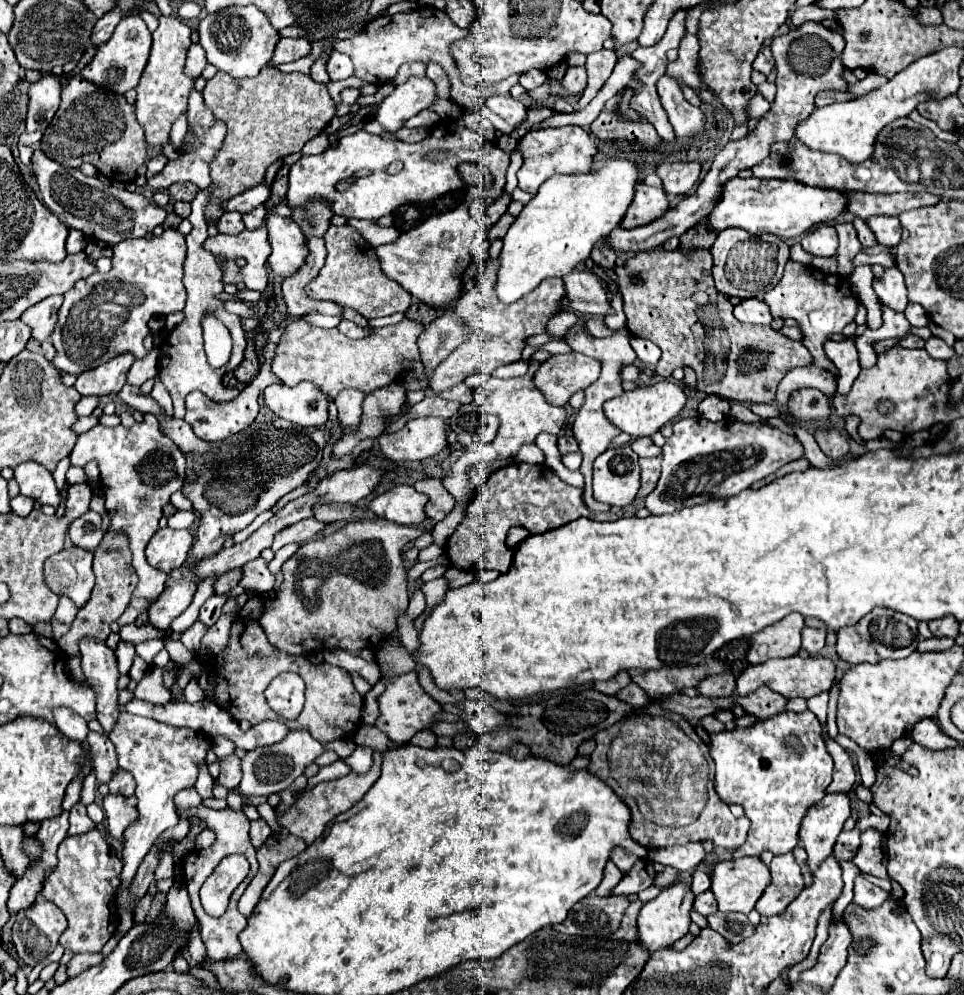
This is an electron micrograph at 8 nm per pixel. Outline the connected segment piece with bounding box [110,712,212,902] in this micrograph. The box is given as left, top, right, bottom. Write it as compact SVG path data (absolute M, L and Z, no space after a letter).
M122 712L118 716L118 726L114 726L110 740L116 746L120 768L128 770L138 782L138 820L134 820L124 832L124 848L122 848L122 874L118 886L118 902L136 902L130 892L132 880L144 856L154 846L156 838L170 826L178 824L178 814L174 808L174 794L182 788L190 788L196 782L198 768L196 762L202 762L206 752L212 748L212 740L206 734L198 734L190 728L176 728L154 718L136 716L130 712Z

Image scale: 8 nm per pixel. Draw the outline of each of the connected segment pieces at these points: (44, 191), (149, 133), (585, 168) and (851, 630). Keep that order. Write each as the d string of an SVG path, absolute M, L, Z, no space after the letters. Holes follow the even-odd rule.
M36 148L32 156L32 170L40 186L40 194L50 212L54 212L68 228L84 232L90 240L102 240L110 246L126 238L142 238L166 220L166 210L150 202L138 192L118 190L98 176L84 176L80 168L66 168L50 160Z
M160 16L158 20L160 20L160 26L152 34L154 44L152 44L144 74L140 78L140 84L136 86L138 98L134 104L138 122L144 128L144 140L150 148L162 148L170 140L172 124L186 112L188 96L194 90L194 82L196 82L196 78L186 76L184 72L186 54L192 44L190 26L176 16Z
M560 126L560 128L540 128L528 132L518 148L522 152L522 190L536 194L540 184L552 174L590 174L594 168L594 154L598 154L596 140L580 126Z
M884 608L884 614L890 616L886 620L886 624L876 624L876 628L864 628L864 624L858 628L858 622L854 626L844 626L838 630L838 644L836 644L836 652L844 662L850 664L860 664L860 662L870 662L876 664L882 658L906 658L916 650L916 638L914 638L914 626L906 624L906 618L902 612ZM912 626L912 628L910 628Z

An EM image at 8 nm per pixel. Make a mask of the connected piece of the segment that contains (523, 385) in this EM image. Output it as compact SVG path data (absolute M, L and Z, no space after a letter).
M530 360L528 372L524 376L512 378L512 380L498 380L498 378L488 378L478 390L474 390L474 404L480 406L484 412L494 414L500 418L500 428L496 438L490 444L472 444L464 452L464 462L466 466L476 466L476 464L490 464L494 460L512 460L518 450L524 444L534 444L536 436L540 432L548 434L558 434L560 428L564 426L566 420L566 410L560 406L550 406L542 392L534 388L532 376L540 364Z

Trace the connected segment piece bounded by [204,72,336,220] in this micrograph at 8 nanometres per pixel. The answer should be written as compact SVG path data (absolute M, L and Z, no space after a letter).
M218 72L212 80L208 80L204 88L204 102L212 108L214 116L228 126L228 136L224 140L222 150L210 164L212 170L212 180L216 184L214 200L210 200L210 206L206 208L206 220L218 220L222 216L222 202L226 198L232 198L236 194L242 194L258 184L264 182L264 174L268 166L288 154L300 152L308 140L318 136L330 120L336 116L336 102L328 94L326 86L316 84L314 80L306 78L232 78L226 72Z

